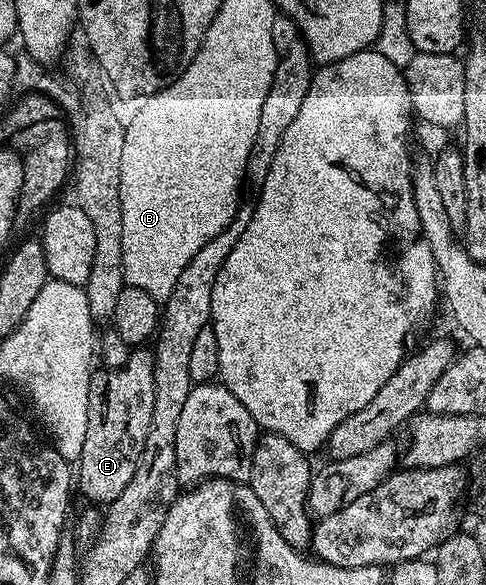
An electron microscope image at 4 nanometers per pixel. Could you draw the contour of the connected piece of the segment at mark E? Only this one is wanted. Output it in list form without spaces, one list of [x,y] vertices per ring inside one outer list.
[[[133,348],[128,351],[126,360],[122,366],[110,370],[101,368],[90,377],[89,380],[89,399],[87,400],[87,440],[83,440],[83,452],[79,459],[79,465],[75,470],[75,486],[81,489],[81,494],[85,498],[90,498],[93,502],[102,502],[108,504],[115,501],[119,496],[119,492],[123,492],[123,488],[127,488],[127,484],[131,484],[131,476],[135,476],[137,465],[141,459],[143,452],[143,444],[147,440],[147,428],[151,428],[151,411],[155,408],[155,372],[153,371],[153,351],[149,348]]]

